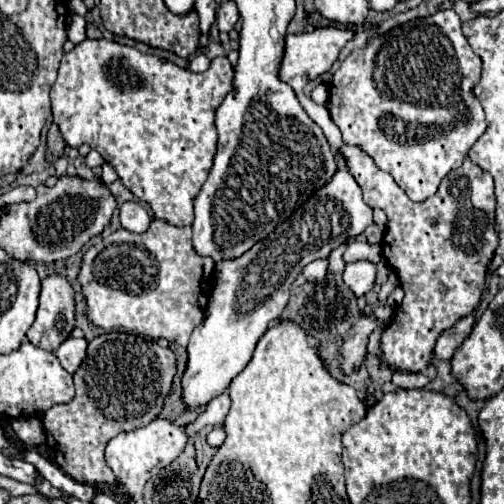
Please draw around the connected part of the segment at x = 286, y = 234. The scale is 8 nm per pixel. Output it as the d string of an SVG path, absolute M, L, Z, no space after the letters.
M339 168L331 176L331 180L323 188L319 188L315 196L309 198L309 202L305 202L283 224L279 224L279 228L275 228L275 232L271 232L267 240L255 244L255 248L245 252L239 260L221 260L215 266L215 288L207 304L205 320L195 328L187 346L189 362L183 374L183 402L191 408L199 404L207 404L213 396L229 388L231 380L251 360L259 338L279 320L281 312L289 302L291 284L303 272L303 268L317 258L329 258L329 254L335 248L345 244L349 238L357 238L359 234L363 234L369 224L373 224L373 210L363 202L361 188L355 182L355 178L345 168Z

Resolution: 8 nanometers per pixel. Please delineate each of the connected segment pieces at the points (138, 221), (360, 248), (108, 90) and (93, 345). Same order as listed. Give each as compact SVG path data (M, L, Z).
M125 202L121 206L121 224L123 224L125 230L141 234L141 232L145 232L149 228L151 216L143 206L139 206L135 202Z
M351 242L347 244L345 252L343 252L343 260L345 262L357 262L357 260L367 260L373 264L379 264L383 260L381 256L381 246L379 244L369 244L369 242Z
M85 38L61 60L59 76L51 88L53 118L69 146L89 144L95 148L117 170L125 188L151 206L157 220L165 220L171 226L191 226L193 198L213 166L217 144L215 108L231 90L231 76L233 66L225 56L213 58L209 70L195 74L161 56L141 54L137 48L113 40Z
M109 332L93 338L89 342L83 364L73 374L75 392L77 392L75 398L71 400L71 404L59 404L43 414L43 428L47 432L47 458L81 484L93 486L103 482L109 486L119 486L117 476L105 462L105 446L117 434L143 428L161 414L163 402L171 392L175 374L177 374L175 354L171 352L171 348L161 348L153 340L125 332Z

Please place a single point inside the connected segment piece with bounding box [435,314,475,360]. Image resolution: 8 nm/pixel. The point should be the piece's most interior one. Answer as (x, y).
(447, 345)

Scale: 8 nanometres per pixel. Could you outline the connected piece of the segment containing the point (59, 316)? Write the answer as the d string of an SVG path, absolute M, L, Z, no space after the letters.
M51 274L41 282L37 318L27 338L37 348L55 352L75 328L75 290L61 274Z

